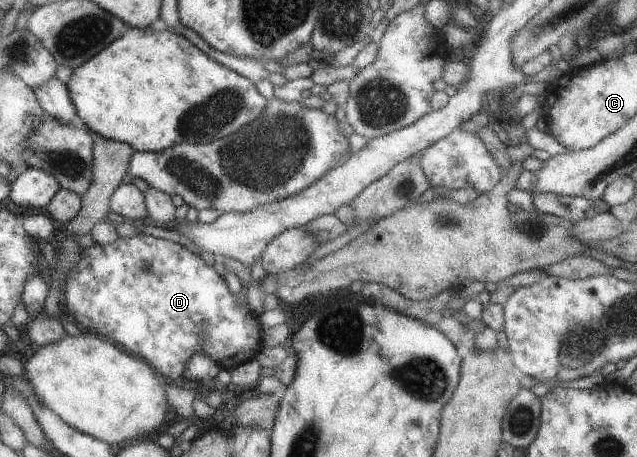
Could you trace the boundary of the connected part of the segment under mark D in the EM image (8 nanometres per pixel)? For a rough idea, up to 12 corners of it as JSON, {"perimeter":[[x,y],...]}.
{"perimeter":[[183,245],[83,248],[65,316],[172,380],[232,370],[259,315]]}

